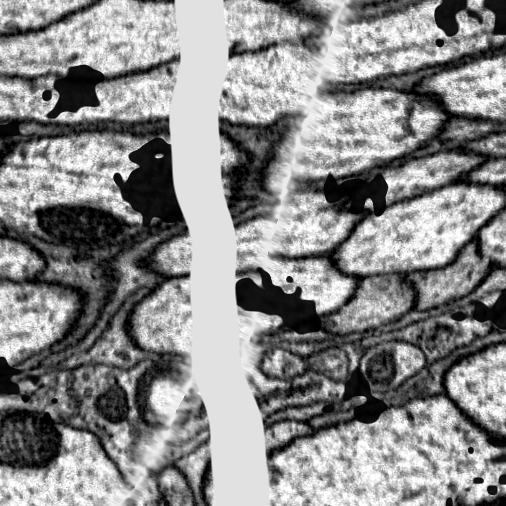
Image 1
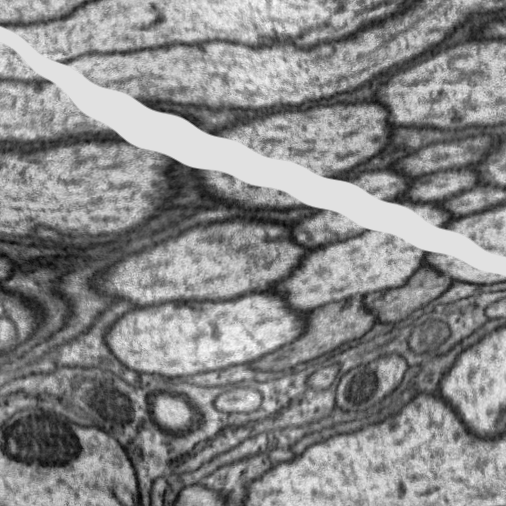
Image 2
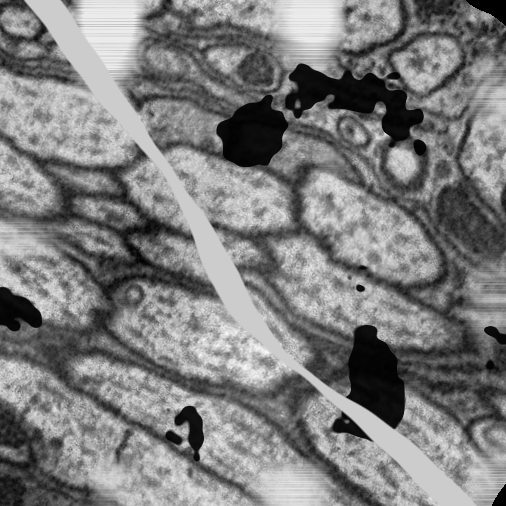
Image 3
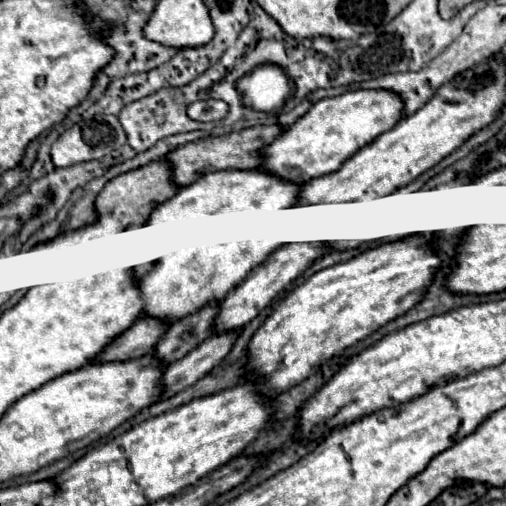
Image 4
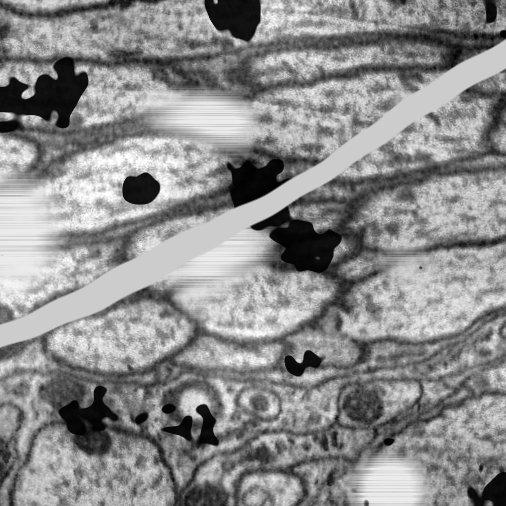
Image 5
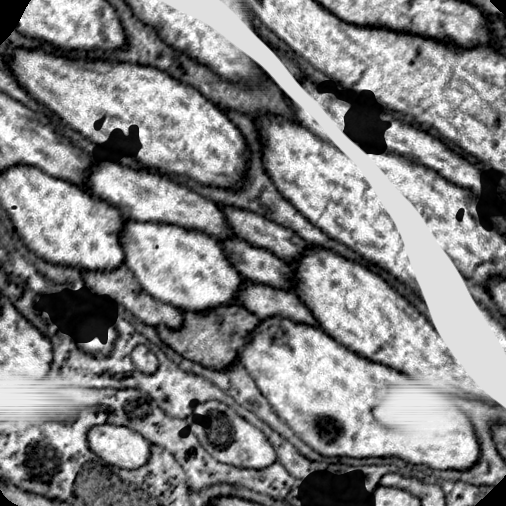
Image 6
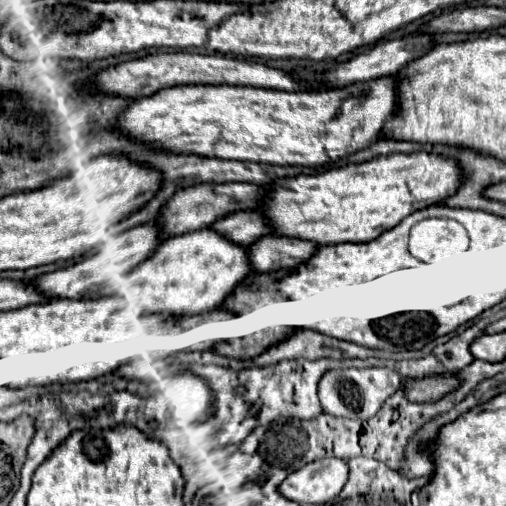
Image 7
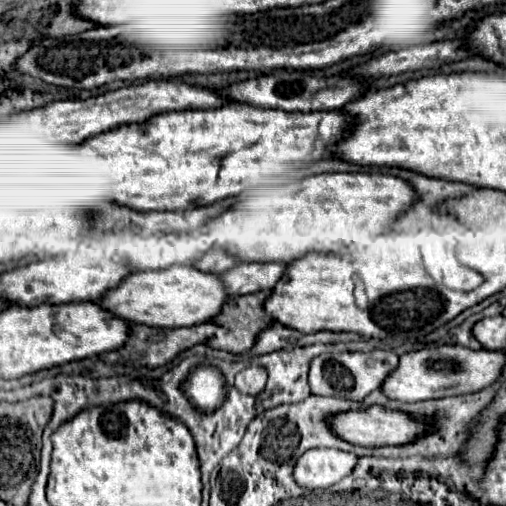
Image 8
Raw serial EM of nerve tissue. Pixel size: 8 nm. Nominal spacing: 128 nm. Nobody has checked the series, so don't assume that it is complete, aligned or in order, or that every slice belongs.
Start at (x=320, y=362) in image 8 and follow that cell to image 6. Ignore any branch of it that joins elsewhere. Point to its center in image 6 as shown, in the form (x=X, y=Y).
(x=228, y=439)

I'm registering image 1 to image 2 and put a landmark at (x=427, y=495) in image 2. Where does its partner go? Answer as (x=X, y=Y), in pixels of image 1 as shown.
(x=458, y=483)

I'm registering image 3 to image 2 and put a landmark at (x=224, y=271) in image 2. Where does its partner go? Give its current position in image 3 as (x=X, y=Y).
(x=281, y=257)

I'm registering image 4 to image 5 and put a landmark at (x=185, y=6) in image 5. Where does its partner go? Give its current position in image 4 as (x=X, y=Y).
(x=396, y=454)

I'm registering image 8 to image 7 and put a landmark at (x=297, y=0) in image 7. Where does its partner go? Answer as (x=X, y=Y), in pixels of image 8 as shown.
(x=288, y=8)

